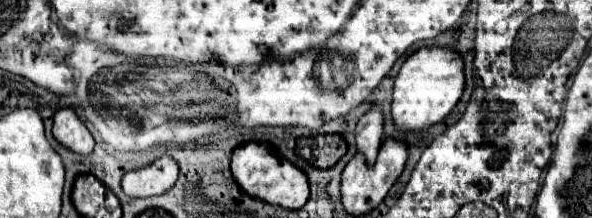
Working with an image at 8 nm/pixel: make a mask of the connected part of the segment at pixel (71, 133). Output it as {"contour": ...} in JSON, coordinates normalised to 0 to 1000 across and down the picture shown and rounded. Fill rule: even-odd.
{"contour":[[[103,500],[93,518],[90,564],[90,628],[110,665],[113,683],[133,702],[133,711],[154,711],[157,702],[157,628],[147,601],[147,583],[133,555],[123,500]]]}

